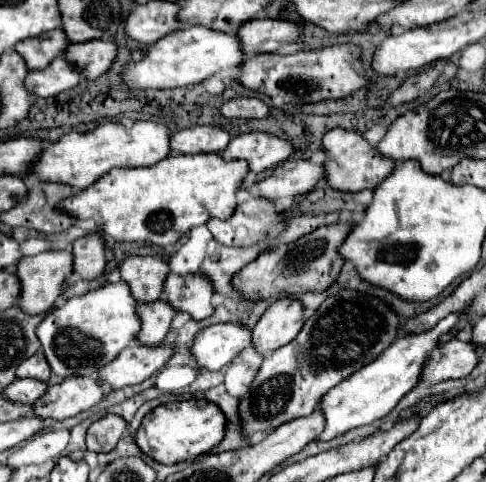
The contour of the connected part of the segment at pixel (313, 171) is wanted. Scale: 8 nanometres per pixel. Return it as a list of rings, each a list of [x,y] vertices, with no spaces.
[[[287,160],[275,168],[275,172],[257,184],[245,184],[255,196],[265,196],[269,200],[279,200],[287,196],[307,194],[325,176],[325,166],[311,160]]]

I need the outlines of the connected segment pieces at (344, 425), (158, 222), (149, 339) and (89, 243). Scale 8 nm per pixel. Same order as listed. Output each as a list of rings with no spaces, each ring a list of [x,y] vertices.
[[[455,312],[423,334],[399,336],[385,352],[381,352],[381,356],[377,356],[377,360],[373,360],[373,364],[367,364],[365,368],[357,370],[353,376],[337,384],[337,388],[331,388],[327,396],[323,396],[319,402],[327,422],[319,440],[331,440],[339,434],[345,434],[347,430],[353,430],[363,424],[371,424],[387,416],[399,404],[399,400],[417,386],[417,382],[421,380],[421,372],[425,368],[423,364],[429,358],[429,352],[441,344],[443,334],[457,328],[459,320],[461,320],[461,314]]]
[[[177,154],[149,168],[113,168],[93,186],[63,200],[61,208],[77,220],[95,220],[95,224],[117,242],[141,240],[155,246],[171,246],[191,228],[207,224],[211,218],[227,220],[227,216],[233,216],[233,210],[237,210],[235,192],[243,186],[249,172],[245,160],[225,160],[223,154]]]
[[[165,300],[141,304],[137,312],[141,316],[141,332],[137,338],[141,344],[149,344],[149,346],[157,346],[165,340],[171,328],[171,322],[177,316],[177,310],[169,308]]]
[[[91,232],[87,238],[77,238],[73,242],[73,266],[83,280],[93,280],[105,272],[105,236],[101,232]]]

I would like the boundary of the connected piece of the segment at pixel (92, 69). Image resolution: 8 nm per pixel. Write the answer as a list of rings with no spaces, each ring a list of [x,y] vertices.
[[[101,38],[83,44],[69,44],[63,52],[65,60],[77,64],[77,68],[81,68],[81,76],[89,80],[105,74],[113,64],[115,54],[117,46],[113,42],[103,42]]]

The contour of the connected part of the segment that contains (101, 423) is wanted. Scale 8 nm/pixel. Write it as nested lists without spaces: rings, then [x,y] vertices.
[[[107,414],[91,424],[87,432],[87,450],[111,452],[125,430],[125,420],[115,414]]]

